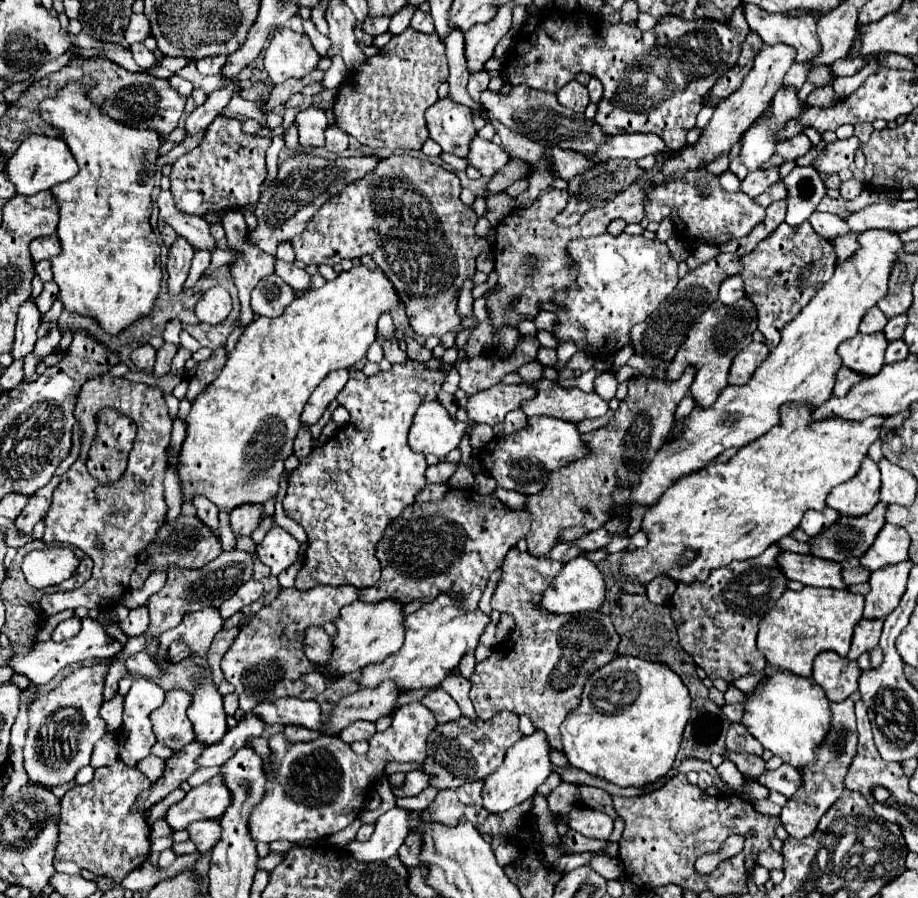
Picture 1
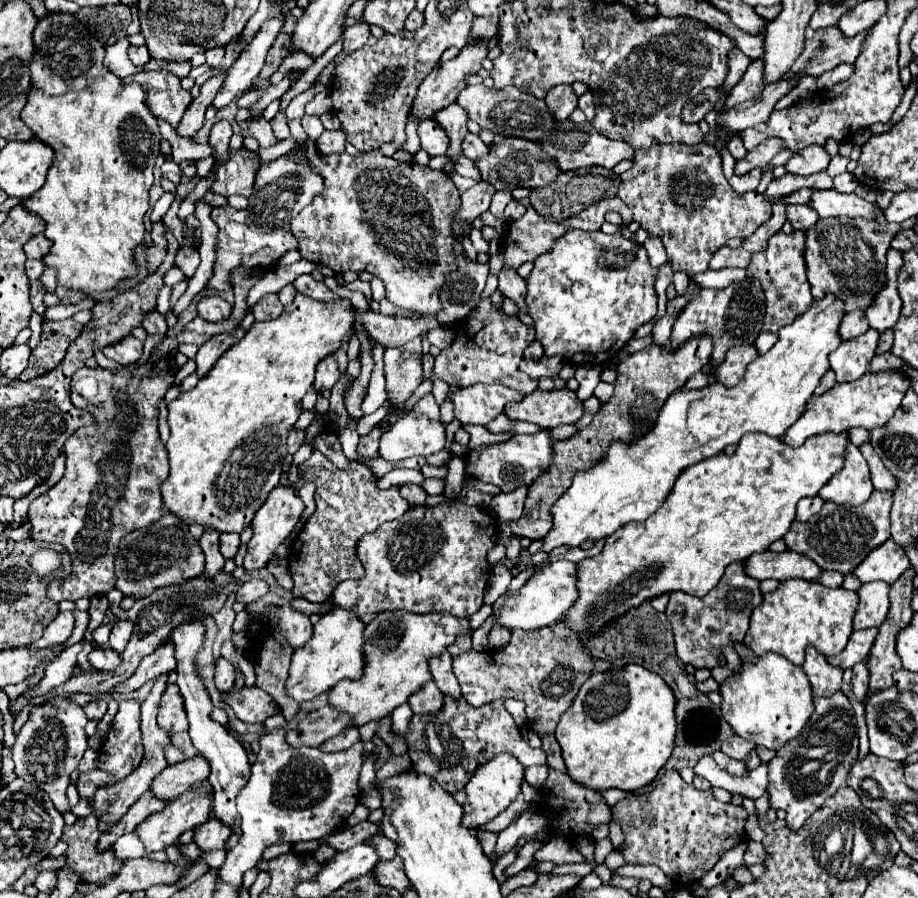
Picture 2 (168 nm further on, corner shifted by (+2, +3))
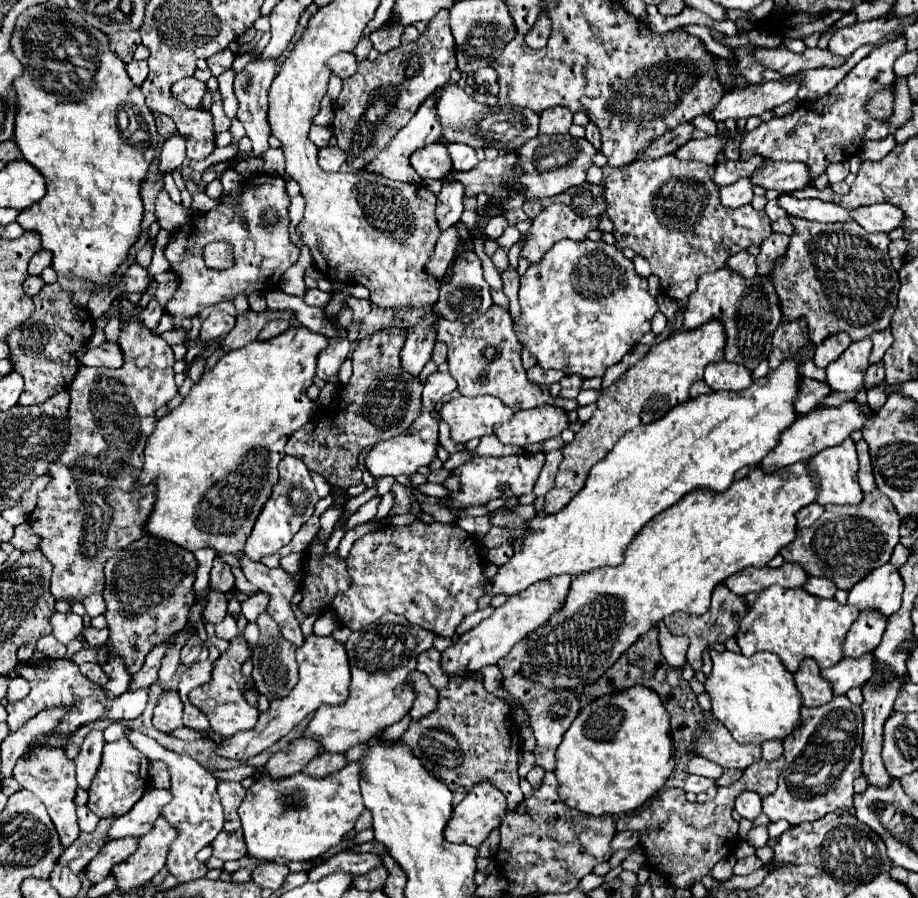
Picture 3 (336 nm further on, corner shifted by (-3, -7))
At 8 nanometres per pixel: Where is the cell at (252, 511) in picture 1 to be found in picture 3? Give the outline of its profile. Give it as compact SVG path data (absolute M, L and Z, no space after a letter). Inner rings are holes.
M216 556L216 560L214 560L212 572L210 572L210 584L212 584L210 588L220 590L220 592L230 592L234 588L232 568L220 556Z

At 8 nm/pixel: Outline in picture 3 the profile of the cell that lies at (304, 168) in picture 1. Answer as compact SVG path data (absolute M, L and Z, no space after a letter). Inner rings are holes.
M254 174L244 182L242 194L240 194L240 210L244 212L246 218L246 228L240 222L240 216L230 212L228 206L218 204L216 208L212 208L210 212L204 214L192 214L188 218L188 222L172 234L170 244L166 246L166 258L170 260L170 268L178 274L180 278L180 286L176 290L176 294L172 296L172 300L166 304L166 312L174 316L174 324L176 328L180 328L180 322L184 318L194 318L196 314L200 314L202 310L206 310L208 306L226 302L226 300L234 300L236 294L252 294L252 292L270 292L274 288L280 286L280 280L284 276L284 272L296 264L298 256L300 256L300 248L290 240L290 218L288 218L288 208L290 208L290 196L286 192L286 184L282 176L268 176L268 174ZM210 242L228 242L232 246L232 256L234 256L234 264L226 270L212 270L204 264L202 260L202 248Z

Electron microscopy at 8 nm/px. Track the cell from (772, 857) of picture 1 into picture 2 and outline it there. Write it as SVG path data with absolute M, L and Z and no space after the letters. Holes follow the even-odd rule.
M749 842L749 848L743 856L745 860L745 866L753 866L753 864L763 864L765 862L765 848L761 842Z

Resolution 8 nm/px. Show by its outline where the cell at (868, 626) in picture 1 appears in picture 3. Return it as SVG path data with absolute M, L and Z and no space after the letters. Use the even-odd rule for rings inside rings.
M866 652L860 658L842 658L836 666L822 670L822 676L832 682L834 694L846 694L854 686L864 686L874 674L874 654Z

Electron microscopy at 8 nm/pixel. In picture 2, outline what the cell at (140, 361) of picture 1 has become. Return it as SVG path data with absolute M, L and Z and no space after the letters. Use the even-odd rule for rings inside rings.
M125 336L125 338L121 338L121 342L117 342L115 346L105 346L105 348L101 348L101 352L103 352L107 358L115 360L117 364L129 366L129 364L135 364L135 362L141 360L141 356L143 356L143 342L137 340L137 338L133 338L133 336Z

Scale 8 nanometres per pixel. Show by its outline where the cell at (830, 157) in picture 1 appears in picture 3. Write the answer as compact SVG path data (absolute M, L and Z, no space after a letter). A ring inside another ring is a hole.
M766 160L766 164L762 164L758 172L754 172L752 180L756 186L764 186L766 190L776 190L778 194L802 190L812 184L810 166L804 162Z

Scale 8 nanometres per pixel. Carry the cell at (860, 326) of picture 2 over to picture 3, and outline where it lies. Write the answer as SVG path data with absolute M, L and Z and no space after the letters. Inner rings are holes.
M838 332L824 342L818 344L816 354L814 354L814 364L820 368L826 368L832 360L836 360L848 346L852 344L852 338L846 336L846 332Z

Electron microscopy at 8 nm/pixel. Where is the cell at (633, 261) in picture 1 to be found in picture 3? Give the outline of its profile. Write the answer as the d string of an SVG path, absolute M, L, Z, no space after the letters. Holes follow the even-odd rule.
M558 240L544 254L542 262L532 264L520 278L518 298L522 316L514 322L522 346L538 358L542 368L562 370L582 378L602 378L608 366L620 362L622 356L652 330L652 318L658 312L656 298L648 292L648 280L636 274L632 260L628 260L616 246L592 240Z

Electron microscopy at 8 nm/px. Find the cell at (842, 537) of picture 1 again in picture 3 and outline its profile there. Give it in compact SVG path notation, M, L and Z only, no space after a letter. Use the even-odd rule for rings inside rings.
M870 492L864 494L858 506L826 506L826 512L810 528L796 530L794 542L782 548L780 554L786 562L800 564L810 576L828 578L840 590L850 590L858 580L890 560L894 546L900 542L900 524L894 504L882 492Z

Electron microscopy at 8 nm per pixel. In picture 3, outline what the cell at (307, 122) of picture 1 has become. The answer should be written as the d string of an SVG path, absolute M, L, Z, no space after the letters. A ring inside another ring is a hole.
M312 126L312 128L310 128L310 140L312 140L318 148L326 146L330 138L332 138L332 130L330 130L330 128L326 128L326 126Z

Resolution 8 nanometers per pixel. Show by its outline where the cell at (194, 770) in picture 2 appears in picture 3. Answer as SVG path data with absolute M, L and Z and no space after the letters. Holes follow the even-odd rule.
M148 788L142 800L138 800L138 804L134 804L134 808L126 812L126 816L120 816L110 826L110 840L124 836L144 836L146 832L150 832L168 800L172 800L172 792L168 788Z

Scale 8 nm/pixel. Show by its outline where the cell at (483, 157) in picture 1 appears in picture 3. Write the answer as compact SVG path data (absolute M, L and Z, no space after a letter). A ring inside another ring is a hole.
M448 144L448 152L452 158L454 170L472 170L480 162L476 156L476 150L466 144Z

